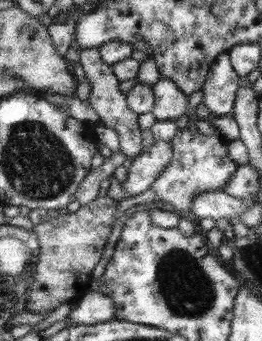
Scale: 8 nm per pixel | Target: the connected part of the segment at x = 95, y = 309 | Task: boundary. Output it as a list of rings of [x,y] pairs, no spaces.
[[[93,287],[79,300],[79,305],[69,316],[69,325],[95,325],[107,323],[117,317],[115,300]]]

